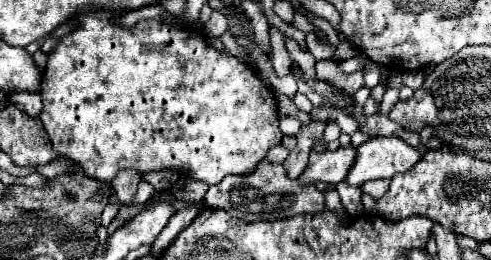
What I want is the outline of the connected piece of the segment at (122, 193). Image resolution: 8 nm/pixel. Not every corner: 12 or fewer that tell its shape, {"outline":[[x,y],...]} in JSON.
{"outline":[[123,169],[111,187],[125,205],[135,197],[141,173]]}

